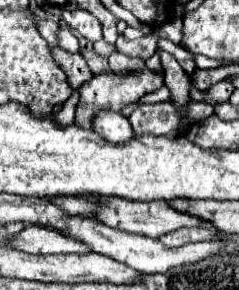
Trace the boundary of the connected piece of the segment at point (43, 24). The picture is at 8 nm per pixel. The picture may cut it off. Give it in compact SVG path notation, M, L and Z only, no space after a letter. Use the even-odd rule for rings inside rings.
M35 17L33 23L35 23L35 27L37 27L39 33L41 33L41 37L43 37L47 43L57 45L57 41L55 41L55 29L59 29L59 25L57 25L53 19L41 19L41 17Z

